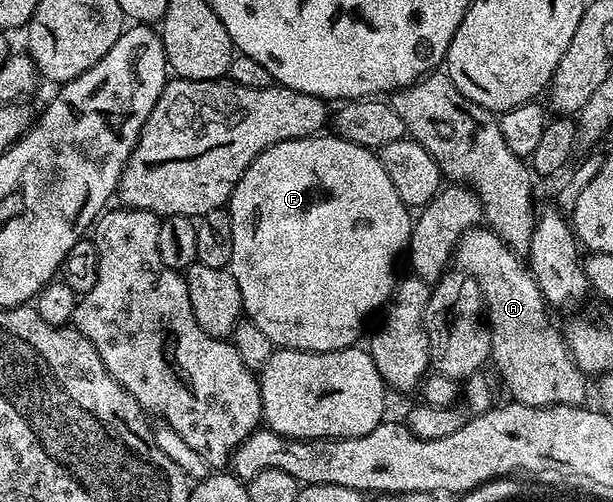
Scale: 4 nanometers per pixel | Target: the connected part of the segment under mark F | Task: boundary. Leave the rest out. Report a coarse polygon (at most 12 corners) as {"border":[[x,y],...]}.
{"border":[[278,142],[228,269],[277,348],[354,347],[413,229],[374,149]]}

